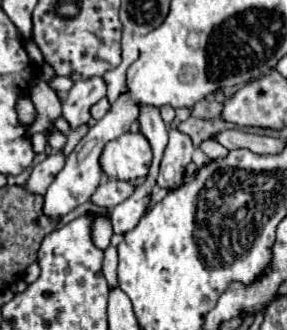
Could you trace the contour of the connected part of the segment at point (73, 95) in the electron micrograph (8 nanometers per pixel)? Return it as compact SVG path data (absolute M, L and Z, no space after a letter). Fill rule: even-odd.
M101 77L77 81L63 99L63 119L75 131L91 119L91 107L105 97L105 83Z

